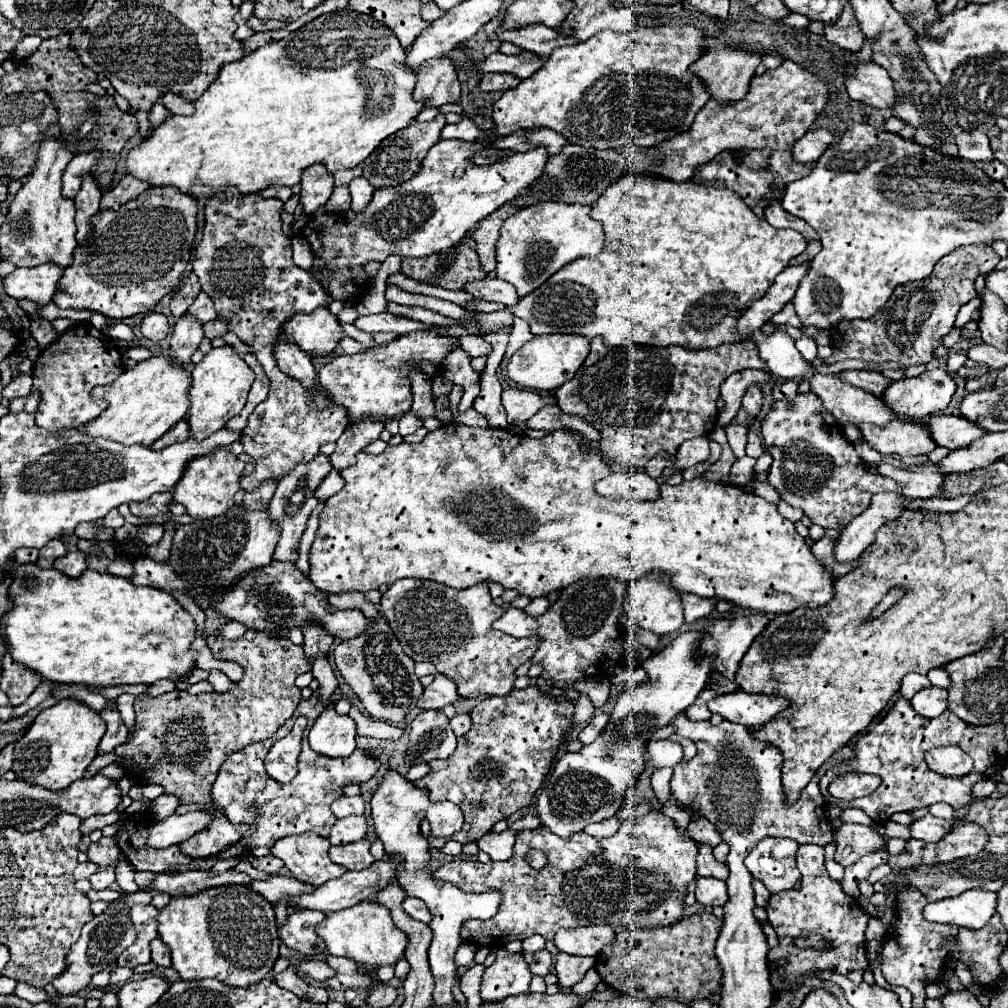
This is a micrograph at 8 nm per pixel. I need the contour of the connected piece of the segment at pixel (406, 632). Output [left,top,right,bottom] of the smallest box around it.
[380,580,538,698]

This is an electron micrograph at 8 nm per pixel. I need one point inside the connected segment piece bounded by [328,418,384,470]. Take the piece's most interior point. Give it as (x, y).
(356, 436)

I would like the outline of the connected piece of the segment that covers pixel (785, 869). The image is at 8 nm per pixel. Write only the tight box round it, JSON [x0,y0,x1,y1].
[746,836,800,892]

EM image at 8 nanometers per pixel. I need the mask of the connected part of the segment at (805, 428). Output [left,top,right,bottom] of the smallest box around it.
[762,392,902,530]

